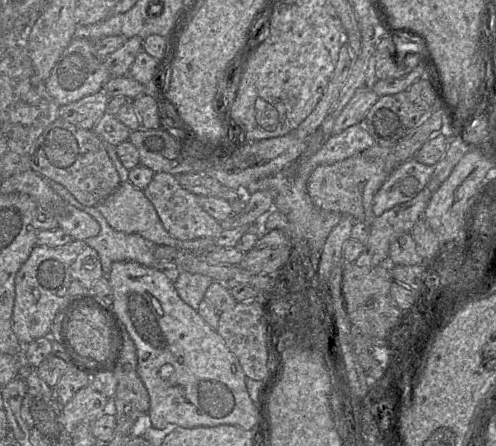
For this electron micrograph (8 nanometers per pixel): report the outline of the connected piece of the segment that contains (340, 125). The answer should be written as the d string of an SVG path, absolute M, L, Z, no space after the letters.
M370 85L359 88L334 121L332 134L360 123L378 98Z

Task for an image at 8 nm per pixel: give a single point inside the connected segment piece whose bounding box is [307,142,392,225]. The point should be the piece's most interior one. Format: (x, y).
(348, 186)

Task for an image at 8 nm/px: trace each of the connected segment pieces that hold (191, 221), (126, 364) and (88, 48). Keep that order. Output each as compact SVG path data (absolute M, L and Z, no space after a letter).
M156 172L143 191L156 209L164 228L176 239L187 241L202 237L218 237L223 231L220 222L199 205L197 195L183 188L174 175Z
M123 323L123 348L120 360L114 371L117 389L106 405L106 414L114 414L117 420L137 420L147 417L150 399L141 378L137 373L137 350Z
M73 38L53 67L46 88L59 106L64 106L100 91L109 79L103 59L95 55L94 42L86 38Z

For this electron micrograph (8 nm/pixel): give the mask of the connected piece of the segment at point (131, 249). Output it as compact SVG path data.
M49 181L52 189L66 202L86 212L100 225L97 236L85 240L87 246L97 251L103 275L110 273L112 264L119 261L133 261L147 267L155 266L152 245L139 234L127 234L113 229L96 206L81 204L63 185Z

